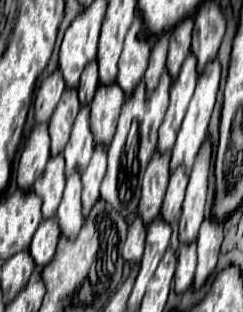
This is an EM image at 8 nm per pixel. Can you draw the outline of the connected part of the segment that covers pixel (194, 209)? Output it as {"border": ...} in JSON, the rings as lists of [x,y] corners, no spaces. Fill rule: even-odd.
{"border":[[[206,141],[196,157],[186,189],[184,209],[180,217],[180,243],[192,243],[198,237],[198,229],[206,213],[206,191],[208,191],[208,167],[210,167],[210,143]]]}

